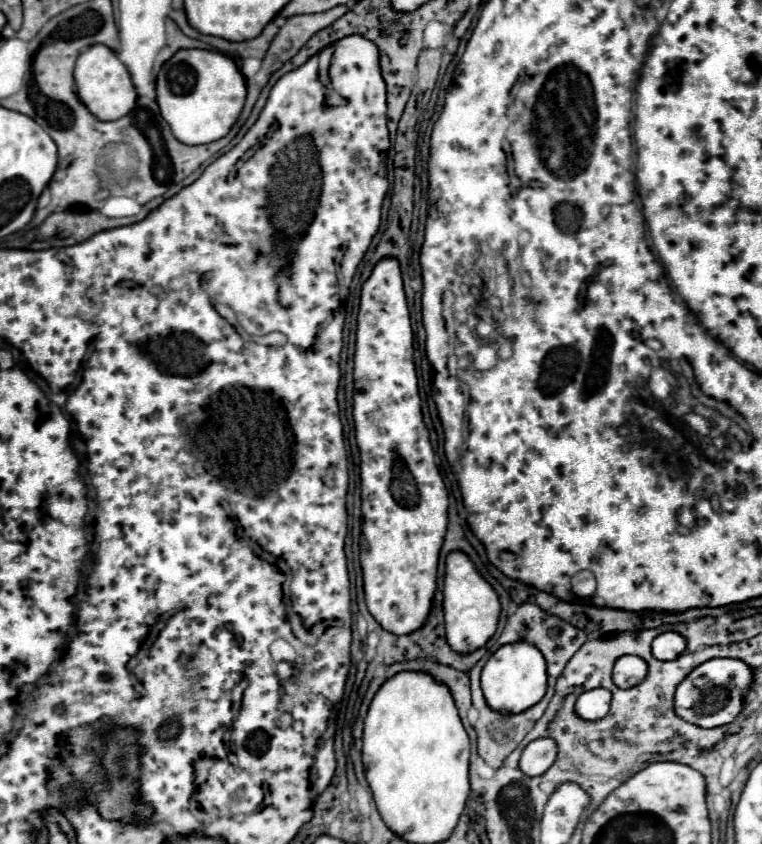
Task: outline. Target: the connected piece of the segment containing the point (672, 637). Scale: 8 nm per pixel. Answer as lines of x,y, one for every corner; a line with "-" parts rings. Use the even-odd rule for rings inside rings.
661,633
651,643
651,653
659,661
677,659
685,651
685,639
679,633

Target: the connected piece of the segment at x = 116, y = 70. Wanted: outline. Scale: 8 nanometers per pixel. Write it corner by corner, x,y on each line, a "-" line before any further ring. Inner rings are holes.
93,45
79,55
75,65
75,85
79,99
101,121
115,121
125,117
137,101
137,93
131,83
129,71
119,61
119,57
105,45

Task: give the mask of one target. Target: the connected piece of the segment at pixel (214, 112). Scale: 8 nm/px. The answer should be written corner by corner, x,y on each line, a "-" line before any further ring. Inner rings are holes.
181,49
157,75
157,103
161,117
171,127
177,141
185,145
213,143
229,133
245,105
247,87
235,61
219,51

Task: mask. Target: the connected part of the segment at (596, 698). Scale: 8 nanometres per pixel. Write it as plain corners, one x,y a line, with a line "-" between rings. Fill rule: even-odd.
591,689
579,695
575,703
575,713
585,721
599,721
609,713
611,693
607,689

